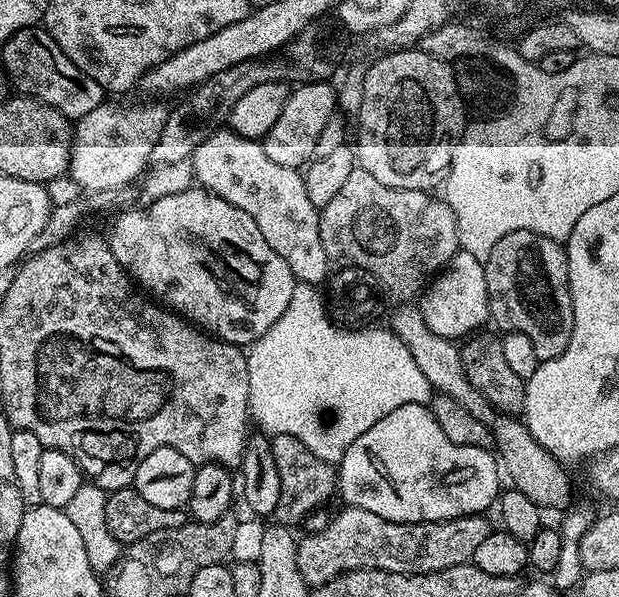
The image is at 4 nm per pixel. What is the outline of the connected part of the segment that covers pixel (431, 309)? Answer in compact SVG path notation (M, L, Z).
M459 249L458 253L427 285L420 298L420 309L424 316L424 324L436 336L444 336L451 340L462 340L481 331L490 317L490 301L488 300L488 280L483 259L472 256L468 251Z

